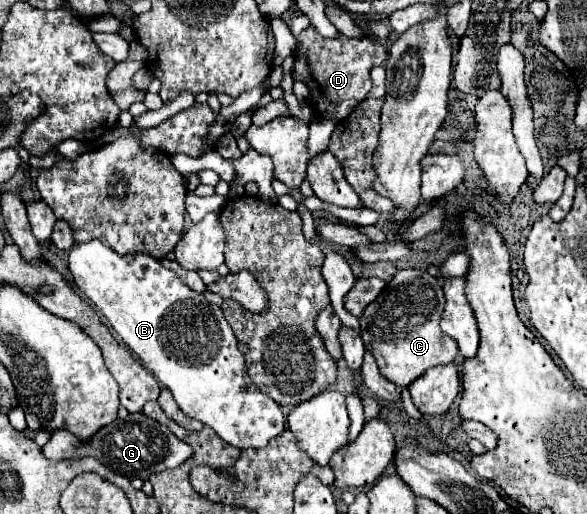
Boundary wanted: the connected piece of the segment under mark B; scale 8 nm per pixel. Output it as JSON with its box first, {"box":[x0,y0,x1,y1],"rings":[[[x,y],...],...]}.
{"box":[68,241,284,449],"rings":[[[90,241],[76,245],[68,255],[68,269],[76,287],[102,311],[112,329],[124,339],[124,343],[140,357],[144,367],[170,389],[184,415],[202,421],[218,431],[218,435],[238,449],[260,449],[270,439],[284,431],[284,415],[280,405],[254,387],[246,373],[244,353],[238,349],[238,339],[222,315],[222,309],[208,303],[202,293],[192,291],[178,279],[176,273],[162,267],[160,259],[152,255],[118,255],[102,241]]]}

